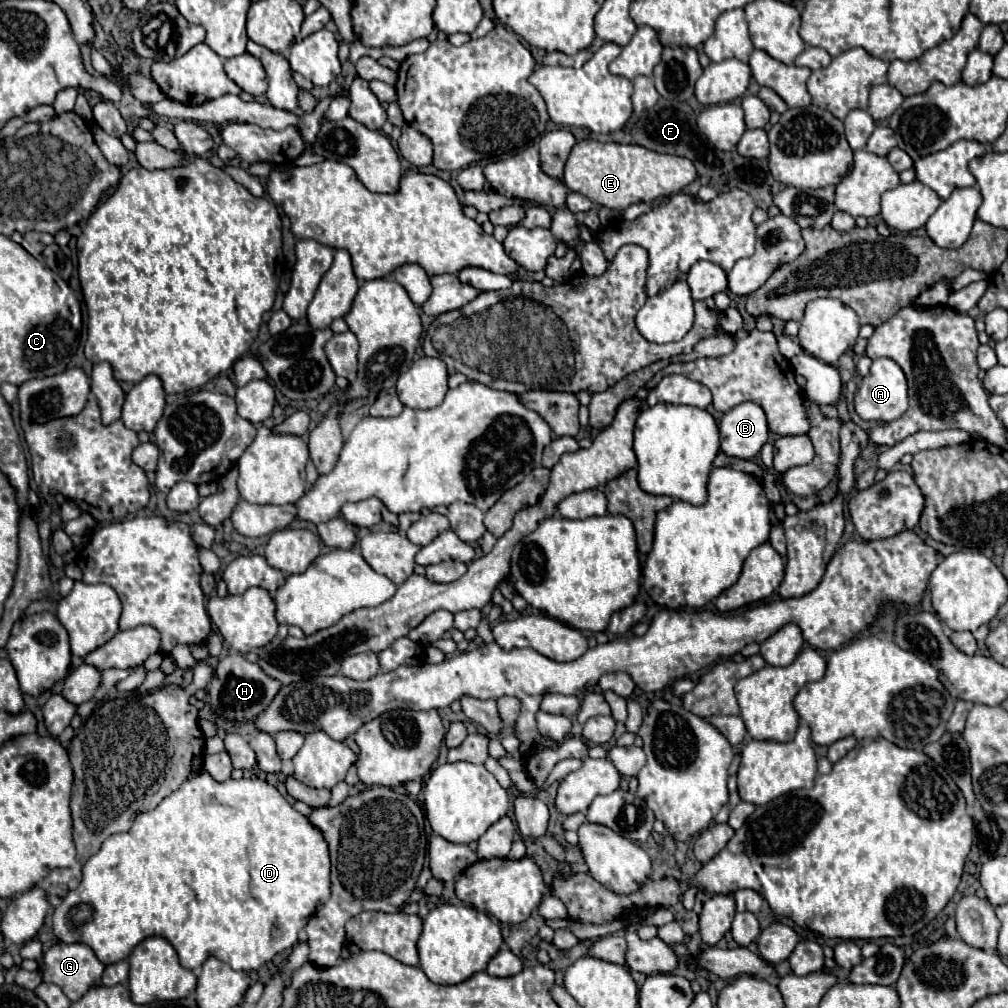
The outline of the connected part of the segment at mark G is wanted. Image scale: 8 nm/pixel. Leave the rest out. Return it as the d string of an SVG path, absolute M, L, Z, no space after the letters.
M53 944L41 962L43 982L57 984L65 996L75 1002L89 988L101 984L103 962L95 956L95 952L87 944Z

